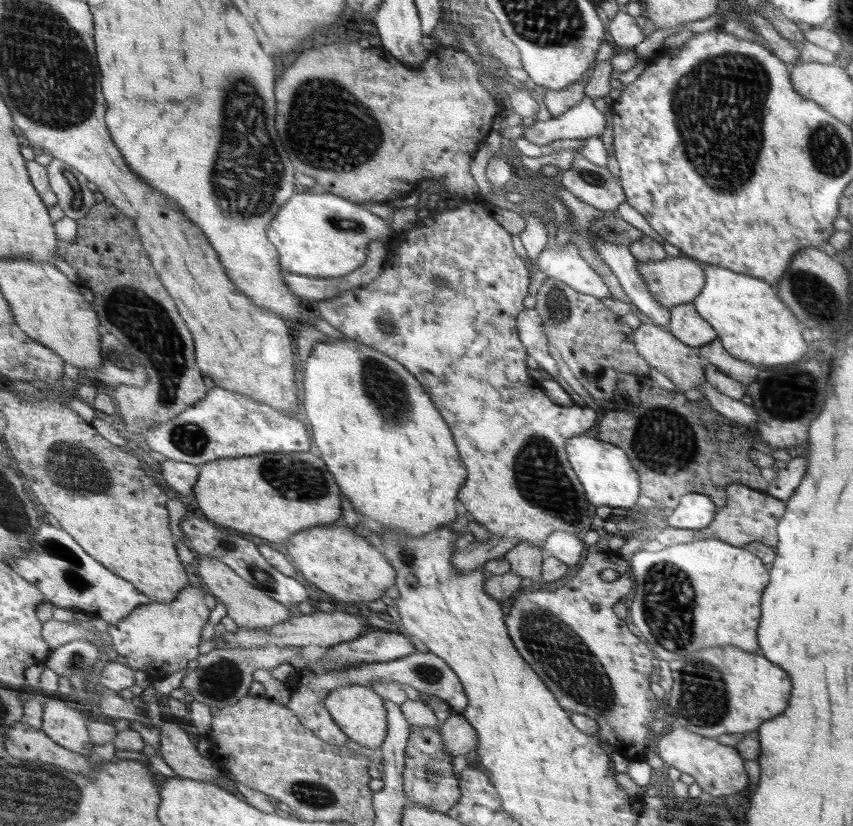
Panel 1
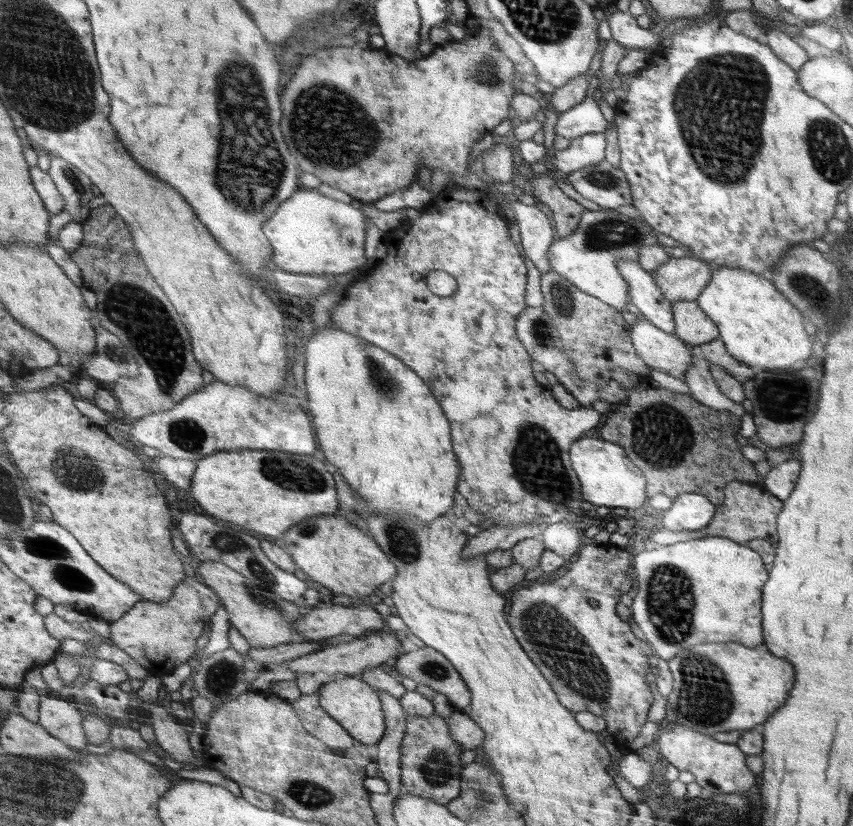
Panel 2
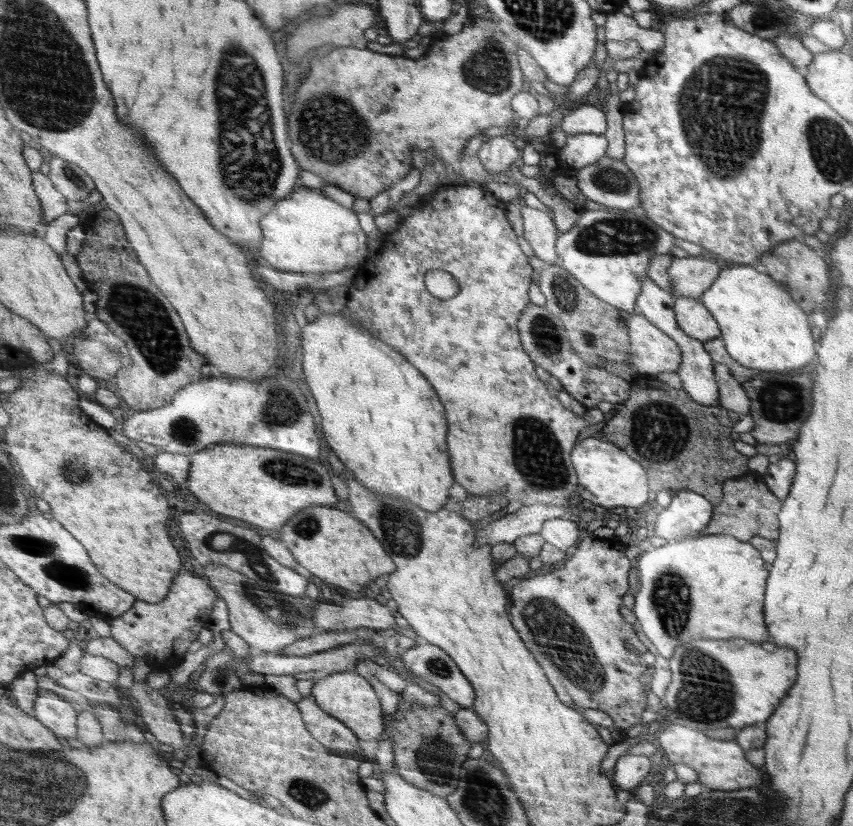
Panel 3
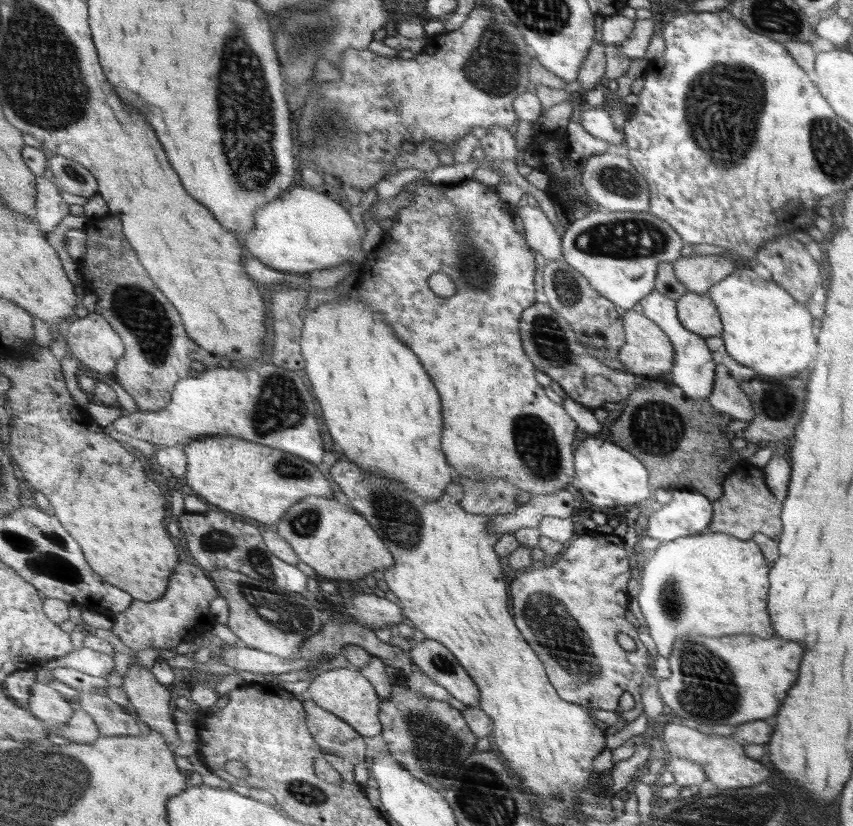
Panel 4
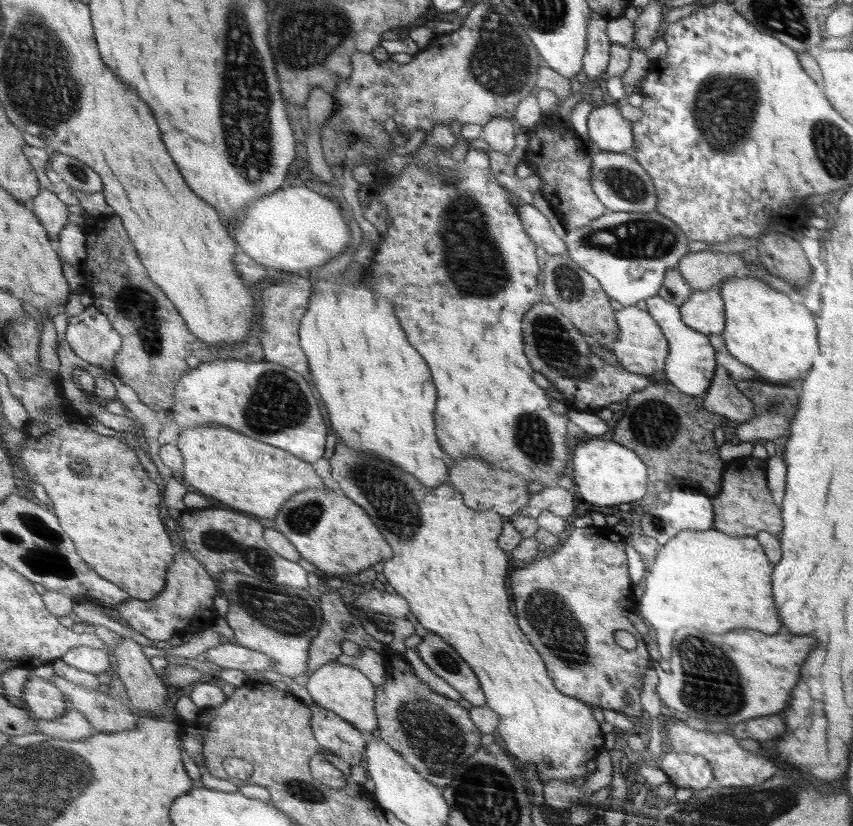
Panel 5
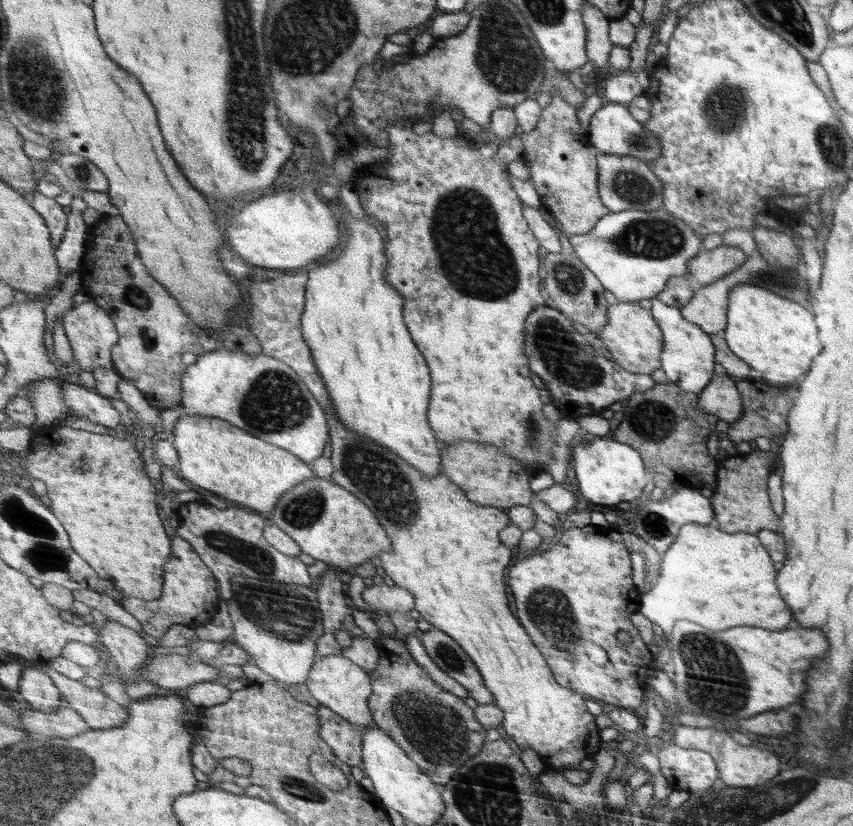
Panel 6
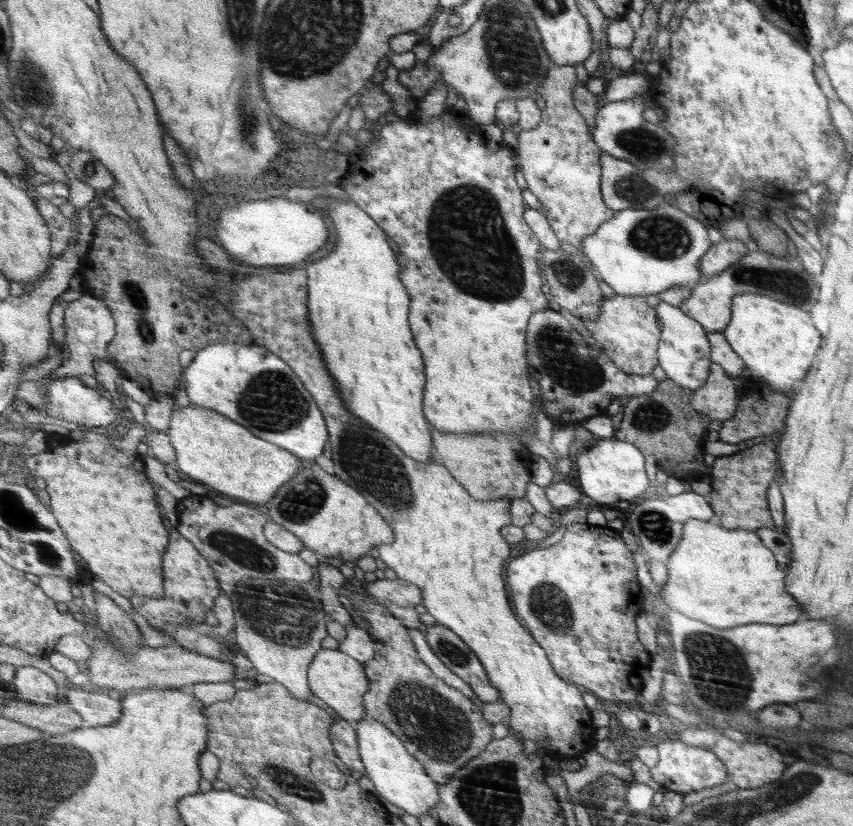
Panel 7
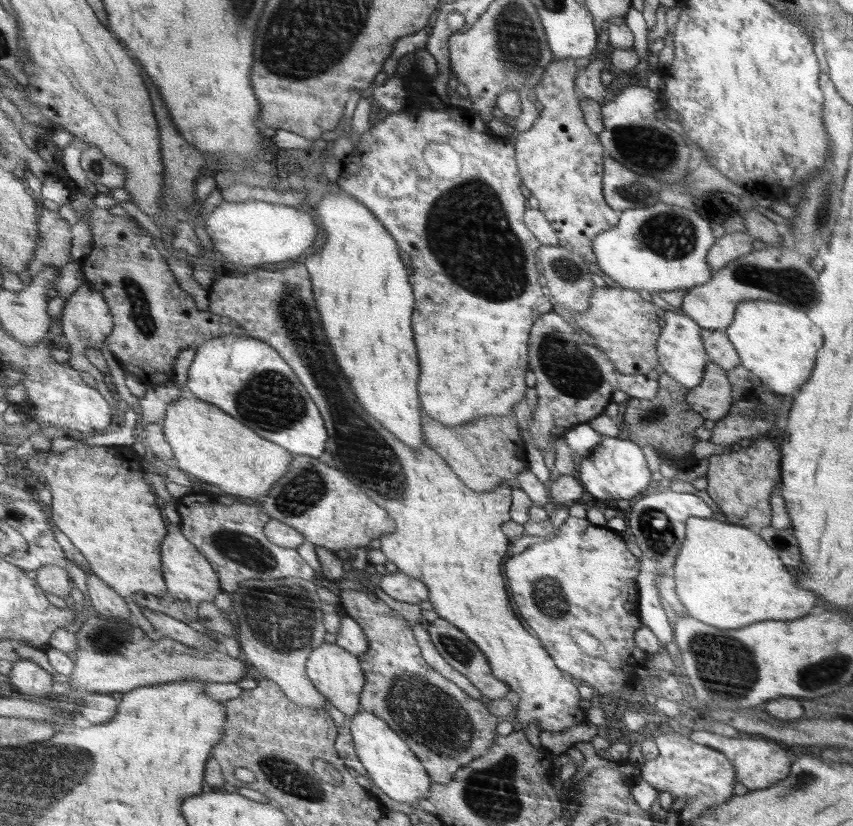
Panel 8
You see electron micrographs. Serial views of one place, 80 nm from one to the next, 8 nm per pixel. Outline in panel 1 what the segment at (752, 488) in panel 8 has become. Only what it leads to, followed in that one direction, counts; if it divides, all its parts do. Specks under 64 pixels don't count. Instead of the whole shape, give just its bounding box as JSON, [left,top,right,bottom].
[690,484,787,548]

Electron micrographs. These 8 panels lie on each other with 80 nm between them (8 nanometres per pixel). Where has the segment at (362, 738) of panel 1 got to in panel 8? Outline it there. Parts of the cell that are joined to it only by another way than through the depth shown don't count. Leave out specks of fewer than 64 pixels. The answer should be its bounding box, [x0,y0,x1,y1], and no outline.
[307,640,366,718]

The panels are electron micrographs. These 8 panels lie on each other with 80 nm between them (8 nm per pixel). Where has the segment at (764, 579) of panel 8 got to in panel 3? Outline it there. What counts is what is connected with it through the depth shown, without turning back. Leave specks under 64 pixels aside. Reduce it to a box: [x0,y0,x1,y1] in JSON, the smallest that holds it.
[632,534,770,660]

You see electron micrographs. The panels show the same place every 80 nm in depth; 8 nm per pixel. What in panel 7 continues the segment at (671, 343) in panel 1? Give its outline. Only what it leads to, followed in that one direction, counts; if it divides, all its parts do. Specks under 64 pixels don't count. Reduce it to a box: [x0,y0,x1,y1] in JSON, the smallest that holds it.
[584,296,660,376]

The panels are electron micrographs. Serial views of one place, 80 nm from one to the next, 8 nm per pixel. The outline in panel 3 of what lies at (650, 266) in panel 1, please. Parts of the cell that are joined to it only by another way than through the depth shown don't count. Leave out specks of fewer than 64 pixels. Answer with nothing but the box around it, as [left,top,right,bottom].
[668,256,724,298]

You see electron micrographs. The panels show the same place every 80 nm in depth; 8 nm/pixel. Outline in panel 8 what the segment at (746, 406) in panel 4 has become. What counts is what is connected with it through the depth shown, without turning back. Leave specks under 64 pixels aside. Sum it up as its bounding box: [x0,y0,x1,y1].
[688,361,732,421]

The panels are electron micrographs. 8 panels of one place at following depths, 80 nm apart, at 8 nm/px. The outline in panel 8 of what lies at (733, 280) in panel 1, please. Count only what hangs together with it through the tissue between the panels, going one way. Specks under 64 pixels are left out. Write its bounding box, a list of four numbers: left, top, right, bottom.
[726,300,824,394]

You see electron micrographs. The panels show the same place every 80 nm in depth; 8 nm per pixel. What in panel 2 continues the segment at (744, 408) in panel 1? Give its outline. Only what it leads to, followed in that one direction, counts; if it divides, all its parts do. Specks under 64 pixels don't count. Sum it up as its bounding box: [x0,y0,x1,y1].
[684,352,746,417]

